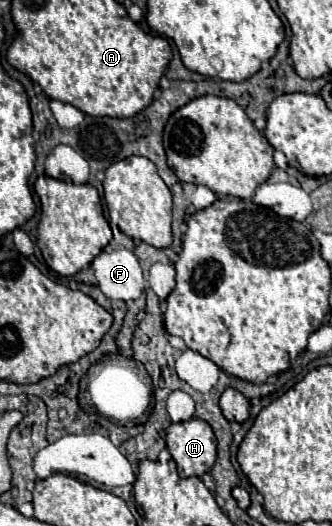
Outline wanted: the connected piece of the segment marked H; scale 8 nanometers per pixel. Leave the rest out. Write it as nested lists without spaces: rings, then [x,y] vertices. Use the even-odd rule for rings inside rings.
[[[202,419],[172,423],[166,431],[166,447],[182,477],[202,477],[216,461],[216,437],[212,427]]]

